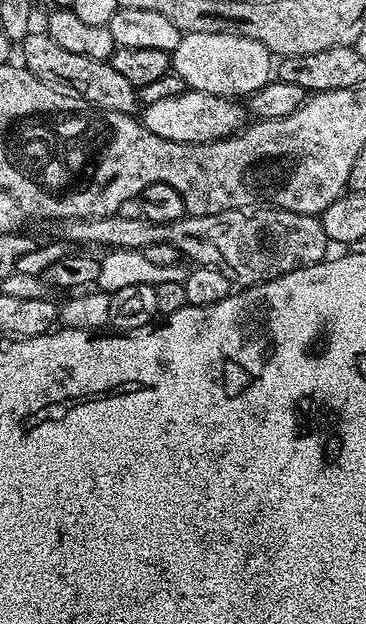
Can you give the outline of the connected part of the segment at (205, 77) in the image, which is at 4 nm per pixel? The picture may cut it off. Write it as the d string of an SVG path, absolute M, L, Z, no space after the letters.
M184 33L171 53L172 74L183 77L186 88L212 95L248 97L267 82L271 52L259 41L231 33Z

